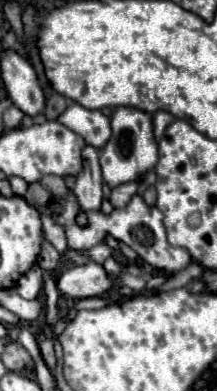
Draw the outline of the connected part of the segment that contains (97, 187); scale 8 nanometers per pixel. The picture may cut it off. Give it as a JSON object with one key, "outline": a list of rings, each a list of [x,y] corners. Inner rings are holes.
{"outline":[[[90,145],[82,149],[82,171],[76,175],[74,193],[82,209],[82,213],[78,215],[78,223],[86,223],[84,211],[100,209],[102,203],[102,173],[98,165],[98,151]]]}

